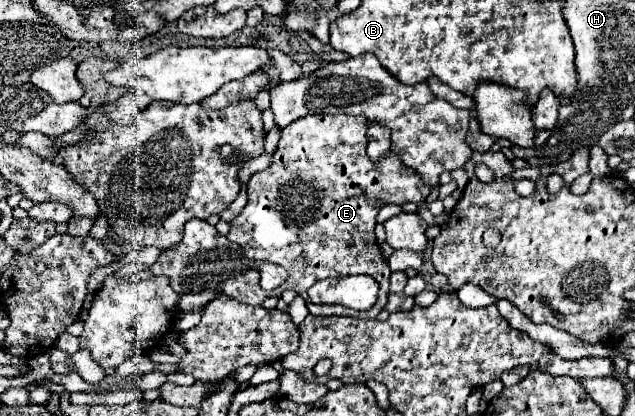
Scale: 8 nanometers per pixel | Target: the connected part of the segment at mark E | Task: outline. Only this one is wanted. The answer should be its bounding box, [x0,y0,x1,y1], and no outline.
[228,114,430,318]

